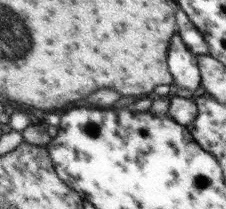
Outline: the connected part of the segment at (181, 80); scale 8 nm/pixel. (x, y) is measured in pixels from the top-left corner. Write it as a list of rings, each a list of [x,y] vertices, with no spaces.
[[[177,34],[171,40],[171,54],[167,54],[167,66],[171,66],[171,74],[174,77],[172,89],[185,88],[194,91],[199,88],[201,75],[198,71],[197,58],[184,46]]]

